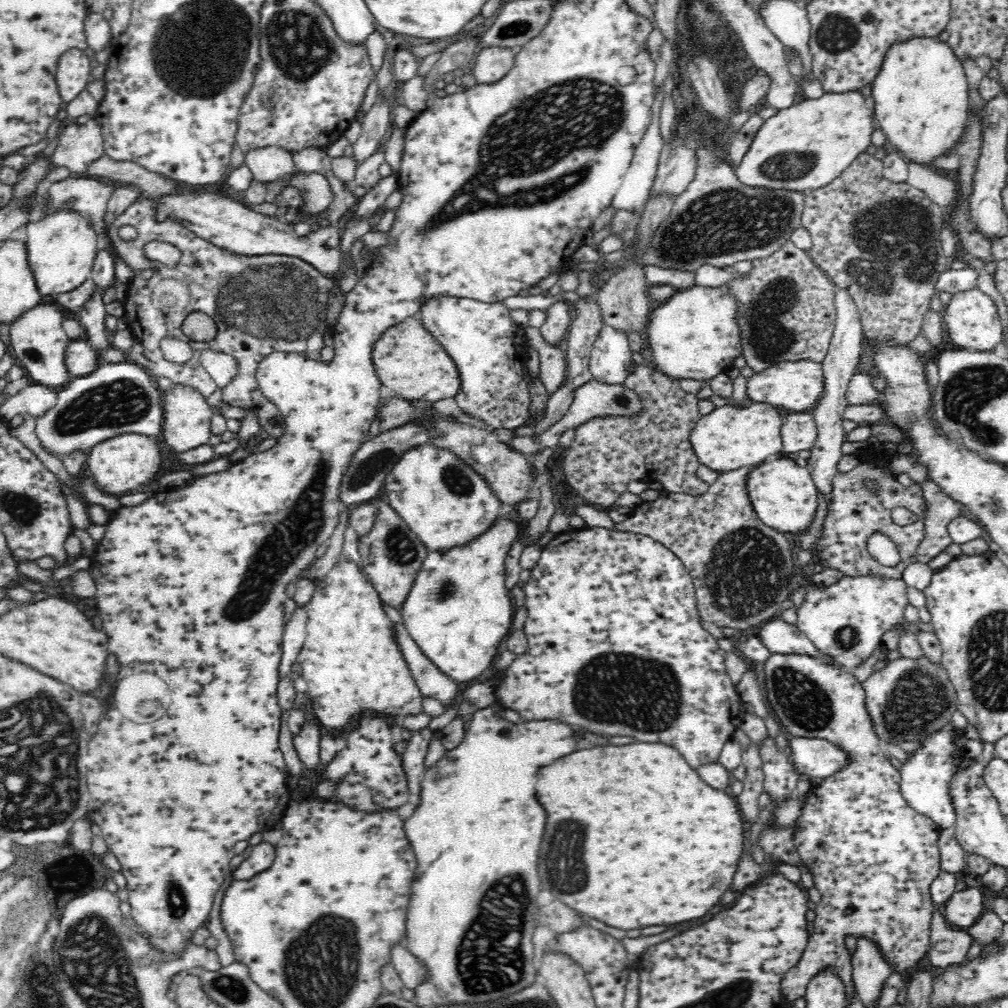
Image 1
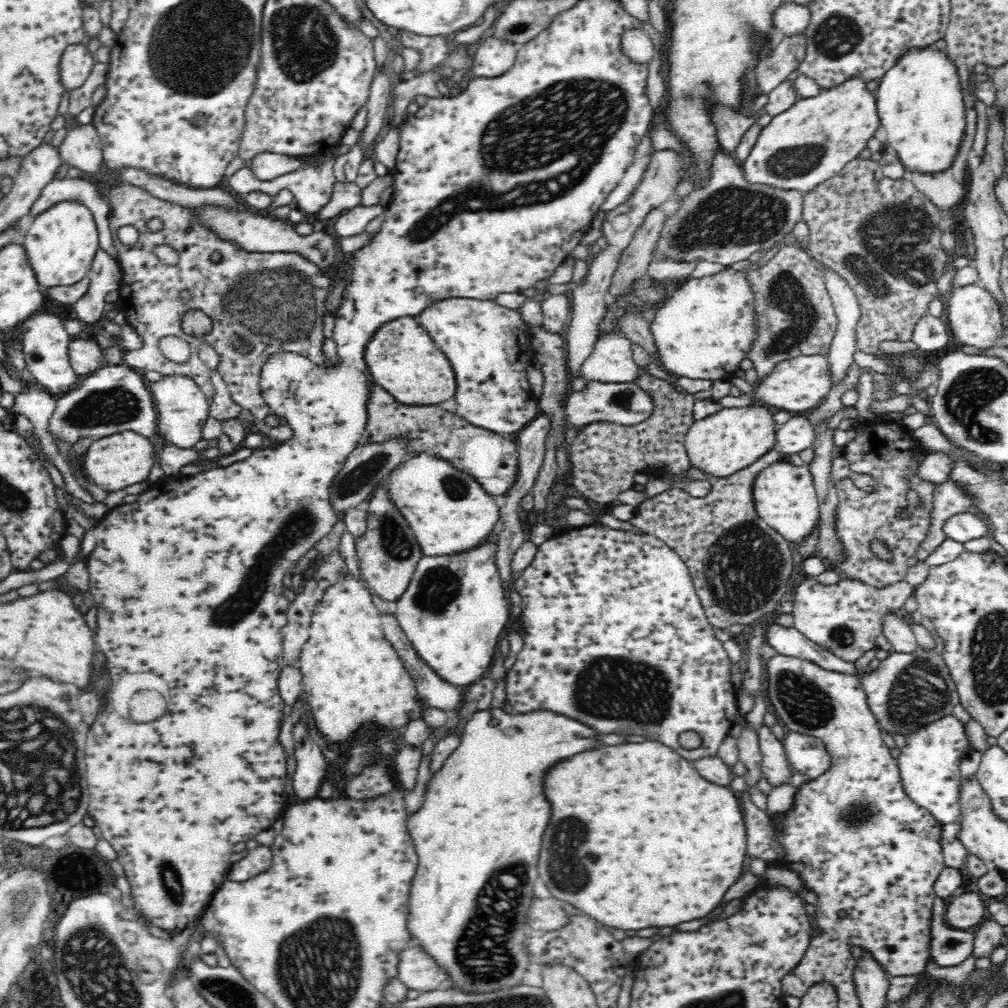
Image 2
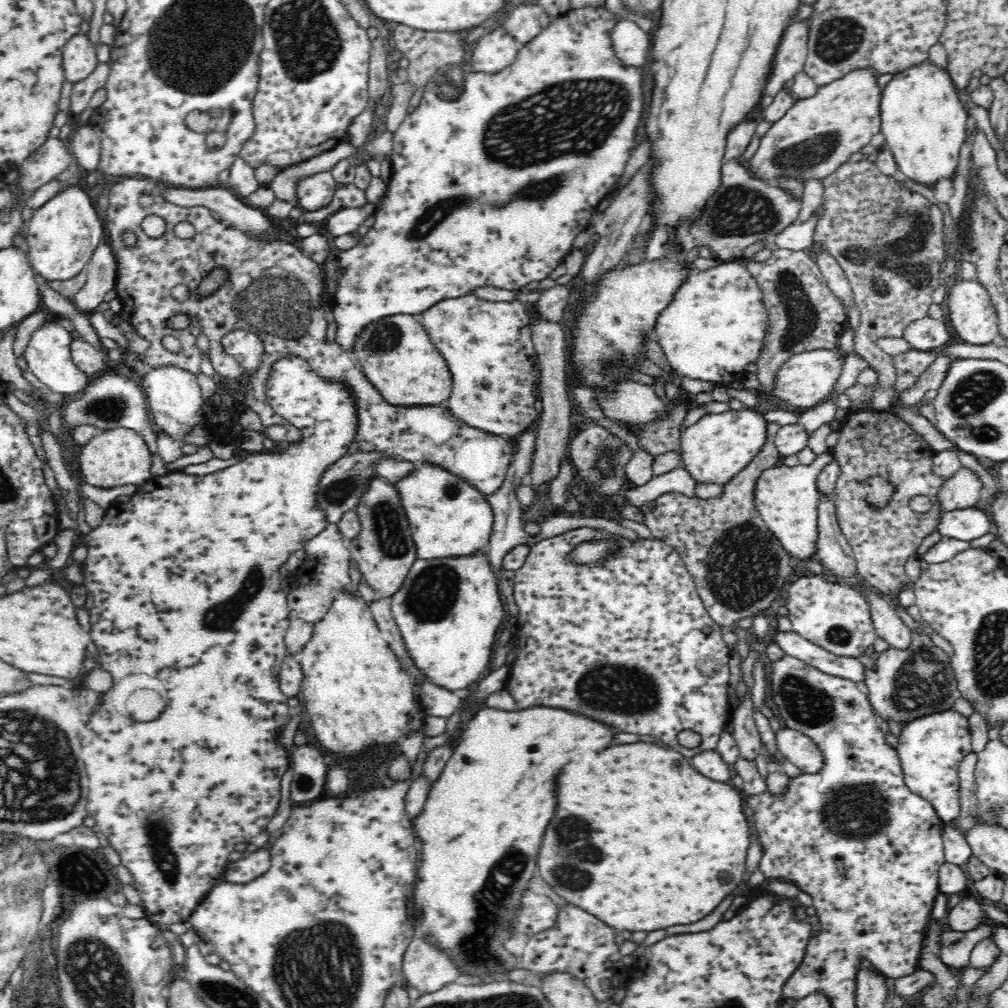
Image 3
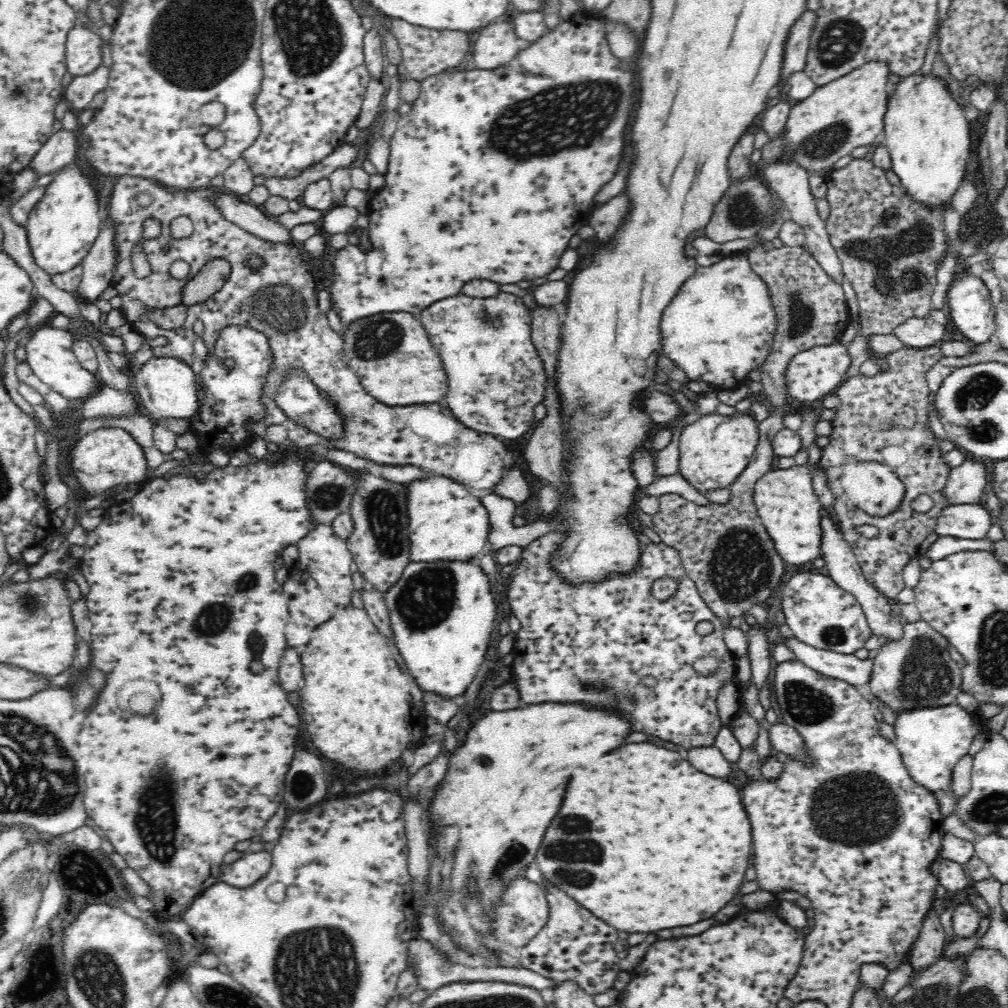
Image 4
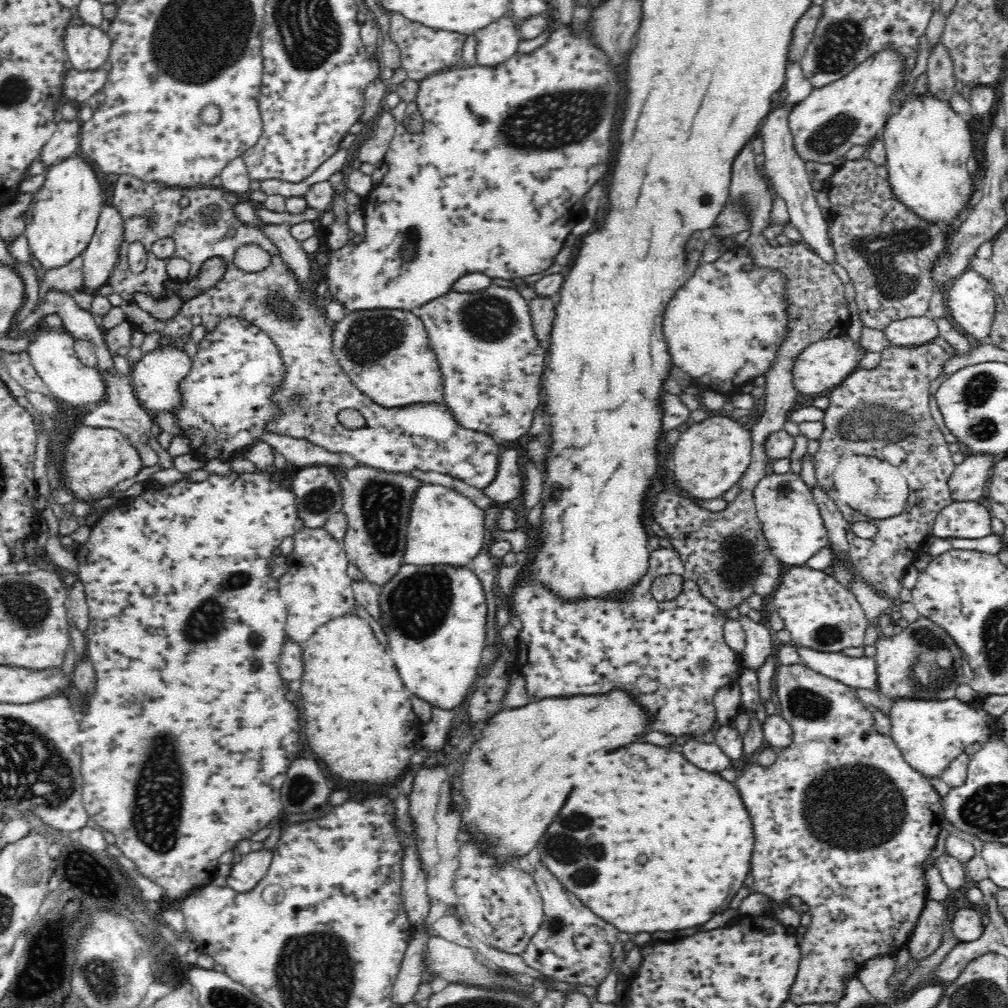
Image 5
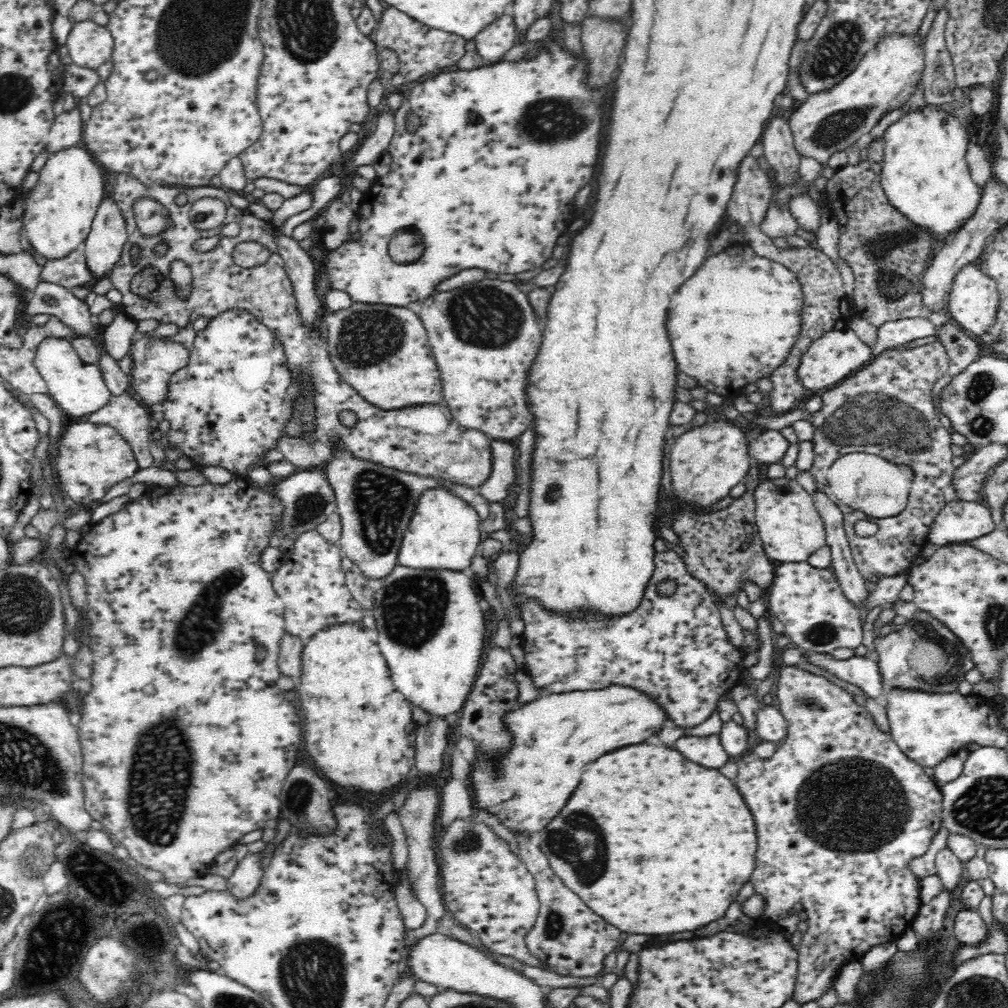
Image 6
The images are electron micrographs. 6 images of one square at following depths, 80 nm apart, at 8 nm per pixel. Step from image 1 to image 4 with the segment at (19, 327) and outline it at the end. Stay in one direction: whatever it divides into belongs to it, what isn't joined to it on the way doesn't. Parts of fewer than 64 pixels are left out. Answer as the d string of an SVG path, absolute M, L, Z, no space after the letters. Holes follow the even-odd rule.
M50 326L35 328L25 346L27 361L33 373L60 396L68 400L88 400L100 390L102 380L97 373L84 368L78 361L72 350L75 339L70 330Z

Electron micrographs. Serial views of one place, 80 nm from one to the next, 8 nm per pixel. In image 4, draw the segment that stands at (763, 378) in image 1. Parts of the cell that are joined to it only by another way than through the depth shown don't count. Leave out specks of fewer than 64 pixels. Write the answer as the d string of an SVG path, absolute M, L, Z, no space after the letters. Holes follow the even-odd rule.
M839 339L830 344L814 345L812 348L799 352L786 370L786 385L792 398L799 402L812 403L826 395L832 394L835 388L845 380L846 372L852 364L849 348Z

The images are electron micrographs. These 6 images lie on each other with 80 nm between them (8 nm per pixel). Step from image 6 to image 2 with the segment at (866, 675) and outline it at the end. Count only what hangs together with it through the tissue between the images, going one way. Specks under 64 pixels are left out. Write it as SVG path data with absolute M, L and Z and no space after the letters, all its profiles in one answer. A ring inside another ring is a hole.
M779 624L768 626L766 642L780 655L792 656L801 660L808 660L814 665L828 671L848 676L860 676L855 662L843 660L820 645L804 636L799 630L784 628Z

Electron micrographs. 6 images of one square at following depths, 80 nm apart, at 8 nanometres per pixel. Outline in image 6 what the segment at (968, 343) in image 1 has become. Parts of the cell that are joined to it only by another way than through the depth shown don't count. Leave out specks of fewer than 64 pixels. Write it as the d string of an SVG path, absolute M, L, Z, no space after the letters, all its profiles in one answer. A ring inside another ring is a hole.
M977 262L965 264L954 276L953 285L948 294L948 317L953 318L957 326L963 330L973 332L980 336L988 332L995 324L1000 306L1000 291L998 285L990 275L986 276Z

